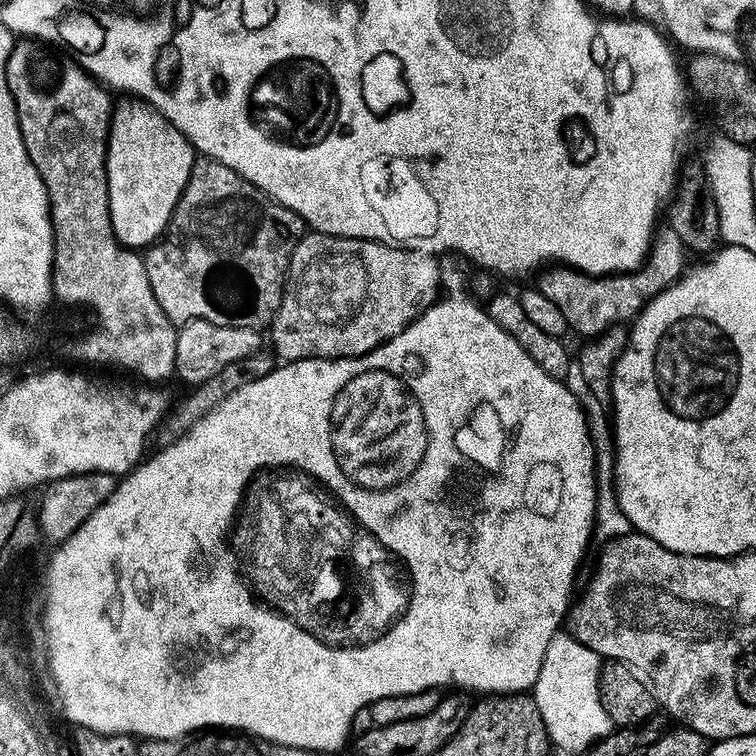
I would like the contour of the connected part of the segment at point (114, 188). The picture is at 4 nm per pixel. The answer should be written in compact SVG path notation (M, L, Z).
M124 98L112 109L108 123L106 178L110 198L110 222L118 243L144 250L164 235L172 212L198 159L187 138L143 100Z

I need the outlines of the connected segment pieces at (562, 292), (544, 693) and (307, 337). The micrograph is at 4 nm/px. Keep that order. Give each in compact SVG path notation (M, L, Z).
M667 226L661 227L659 231L652 237L652 247L649 248L647 256L644 257L643 264L634 272L622 272L615 276L586 276L583 272L578 272L574 268L566 268L563 266L552 266L543 273L538 284L538 290L546 298L550 298L550 302L554 302L554 306L558 306L558 310L562 310L562 318L566 318L569 329L583 338L595 338L605 335L615 324L627 325L636 319L636 316L645 306L654 299L662 290L666 290L676 280L680 279L685 271L684 256L686 257L686 249L682 238L678 238L678 234L674 234L674 230Z
M561 630L550 638L542 658L542 670L534 685L534 699L548 731L548 739L564 752L584 754L597 740L612 732L614 725L599 700L602 658L571 631Z
M309 231L294 246L288 263L284 293L270 325L271 351L284 362L342 360L346 356L364 356L373 352L387 340L402 334L402 330L417 320L420 313L436 303L442 288L442 268L432 260L435 259L429 253L417 252L408 246Z

